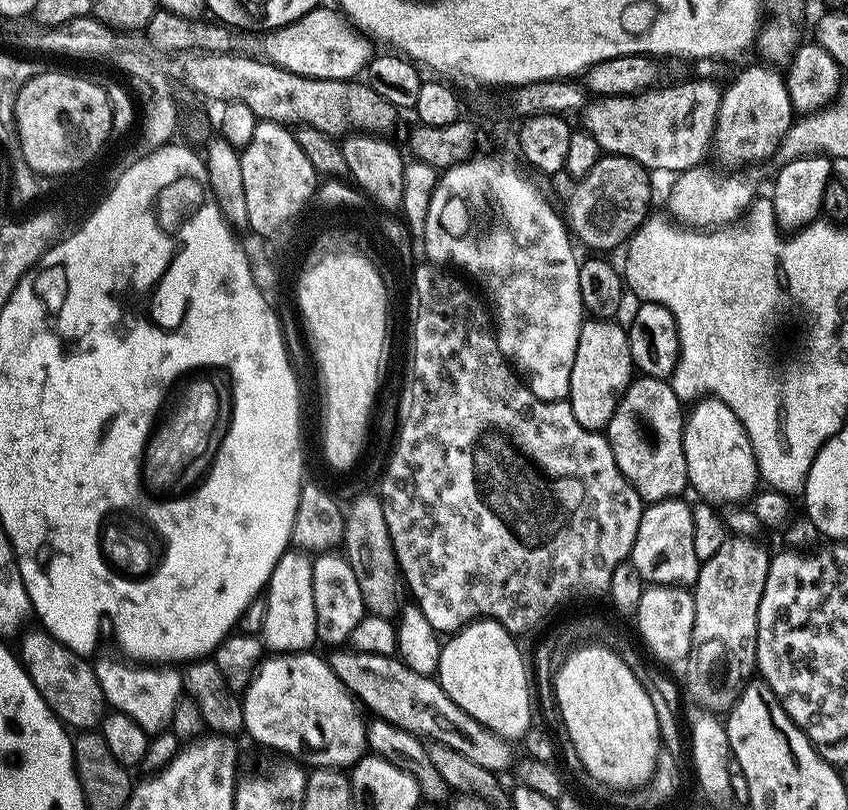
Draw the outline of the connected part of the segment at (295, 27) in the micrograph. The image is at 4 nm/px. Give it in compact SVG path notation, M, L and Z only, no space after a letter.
M315 8L310 10L310 14L302 14L302 18L286 26L265 31L261 35L264 37L260 40L259 55L269 64L290 70L290 74L315 80L351 80L359 77L374 55L373 43L333 8Z

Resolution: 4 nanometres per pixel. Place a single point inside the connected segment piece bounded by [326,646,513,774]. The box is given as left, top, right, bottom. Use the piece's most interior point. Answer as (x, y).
(394, 693)

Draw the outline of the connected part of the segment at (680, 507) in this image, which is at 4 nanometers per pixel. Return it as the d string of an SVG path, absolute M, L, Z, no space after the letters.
M684 498L659 500L648 504L638 522L638 534L634 538L630 563L642 574L642 578L649 585L695 585L702 562L698 554L694 554L692 504L684 501Z

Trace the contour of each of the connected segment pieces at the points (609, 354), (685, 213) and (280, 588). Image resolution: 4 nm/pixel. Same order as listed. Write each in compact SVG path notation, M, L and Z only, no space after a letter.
M588 318L580 325L574 370L570 370L568 405L578 418L578 426L591 432L607 429L614 410L634 379L634 365L625 325L612 318Z
M702 163L696 168L679 173L673 179L676 181L668 196L668 204L673 212L671 215L682 224L697 230L711 230L722 228L726 224L735 224L747 212L757 195L750 177L739 176L736 172L715 172L708 167L707 163Z
M289 550L278 558L266 589L266 618L262 631L269 653L306 652L317 643L314 614L313 557L303 550Z

